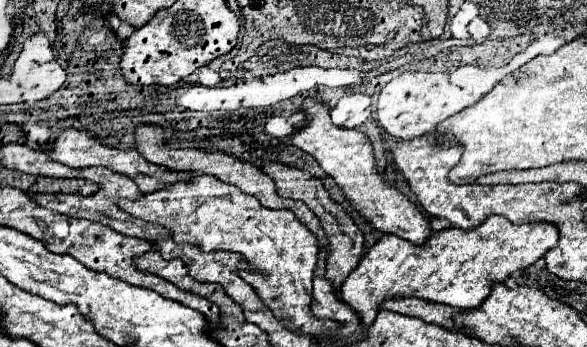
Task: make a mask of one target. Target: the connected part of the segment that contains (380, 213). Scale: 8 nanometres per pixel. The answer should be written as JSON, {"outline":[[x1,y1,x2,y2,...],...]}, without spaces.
{"outline":[[315,98,305,100,301,112,307,114,307,126,291,134,289,140,317,160,317,164,337,182,337,186,343,190,345,198,353,204,353,208,367,222,371,222,375,230,385,234,395,234,417,246,423,246,429,240,429,234,433,234,431,222,401,192,385,184,381,174,375,170,371,140,359,130,345,130,335,126,329,118,327,104]]}

